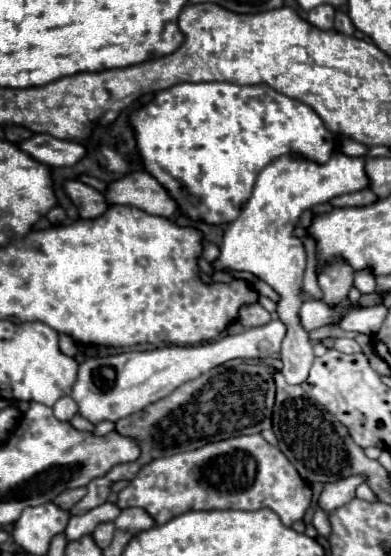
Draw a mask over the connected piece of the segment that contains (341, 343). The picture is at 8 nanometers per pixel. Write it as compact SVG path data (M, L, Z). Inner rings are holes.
M337 338L335 344L333 344L335 350L343 352L343 354L355 354L355 352L361 352L359 344L353 340L353 338Z

